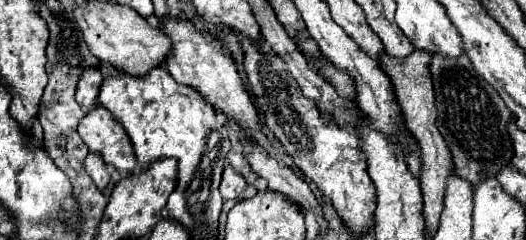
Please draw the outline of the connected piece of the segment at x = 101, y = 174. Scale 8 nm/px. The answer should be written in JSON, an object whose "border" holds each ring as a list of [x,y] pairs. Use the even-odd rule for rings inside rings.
{"border":[[[87,154],[87,158],[85,158],[85,172],[93,178],[93,182],[95,182],[95,186],[99,188],[99,190],[105,190],[107,188],[107,184],[109,184],[109,174],[107,174],[107,166],[103,166],[105,162],[97,156],[97,154]]]}

